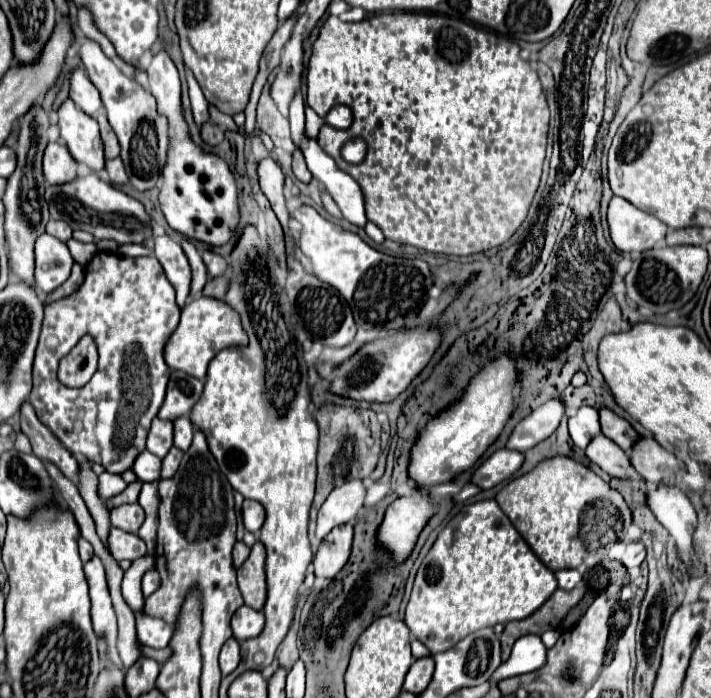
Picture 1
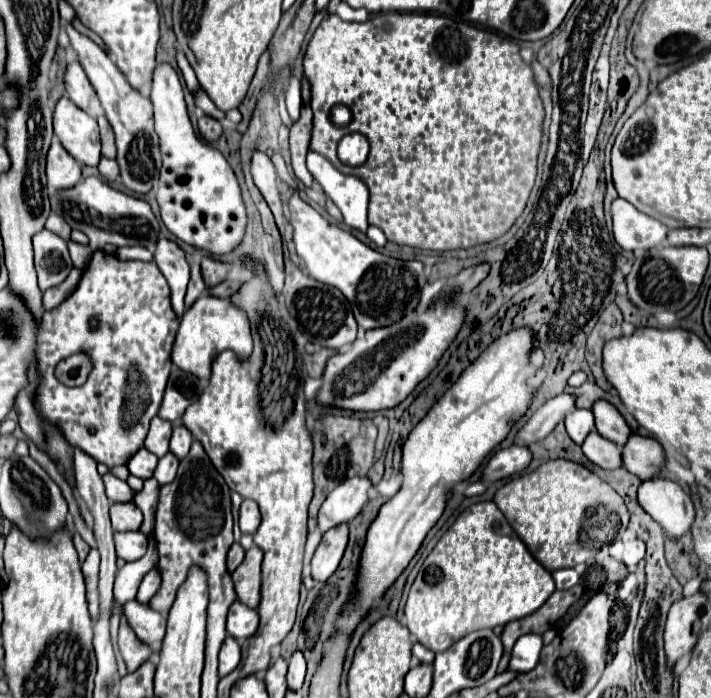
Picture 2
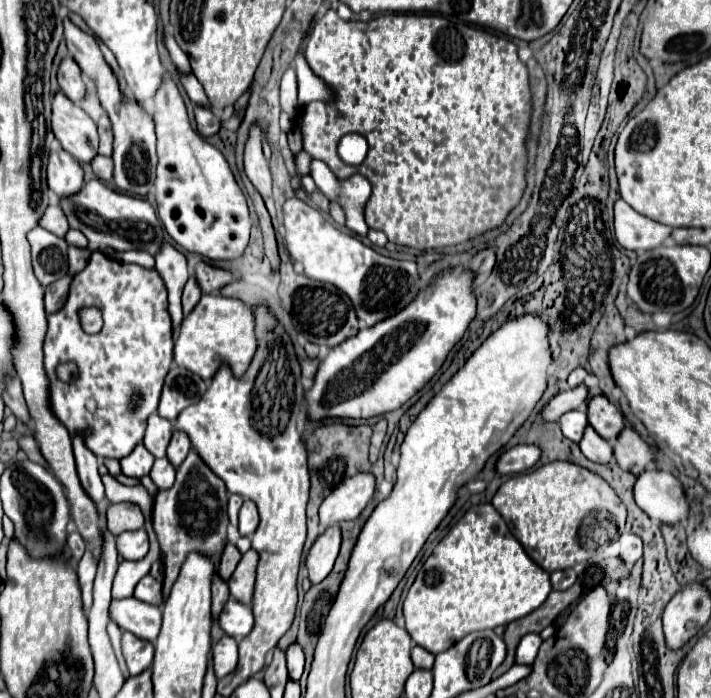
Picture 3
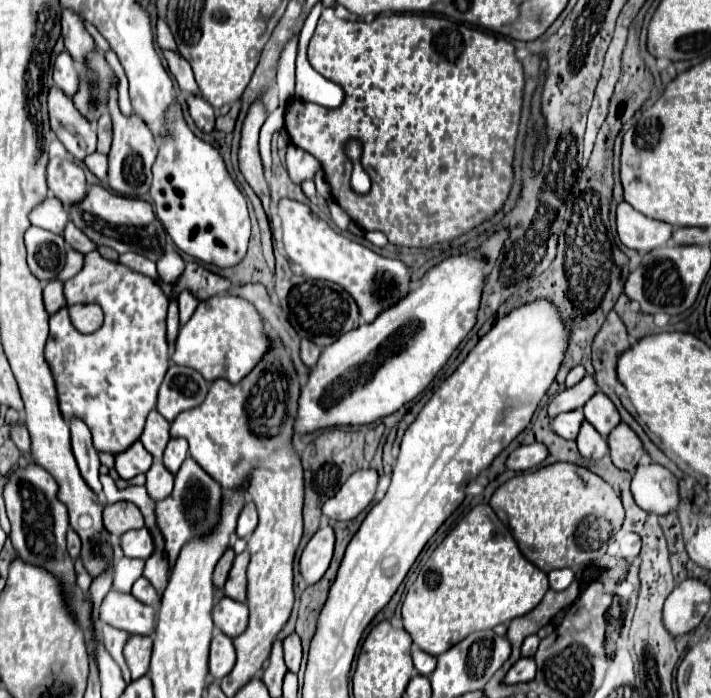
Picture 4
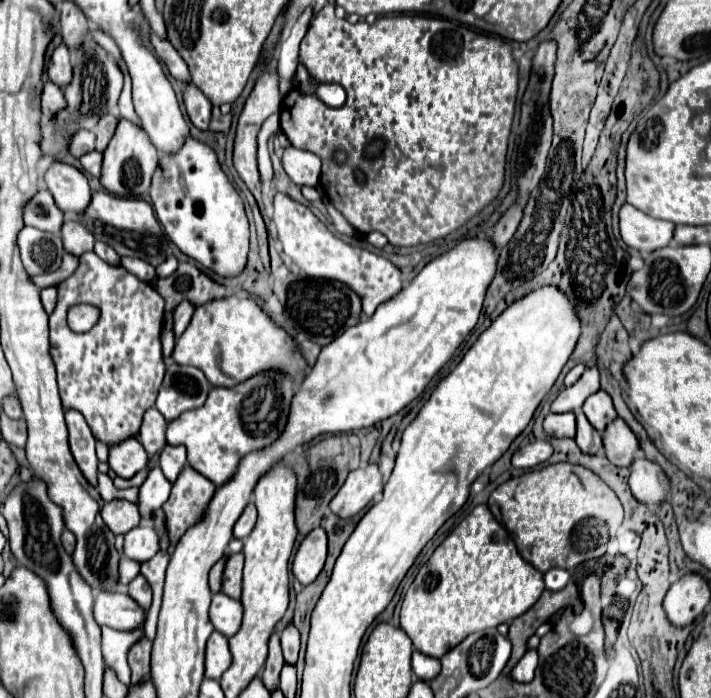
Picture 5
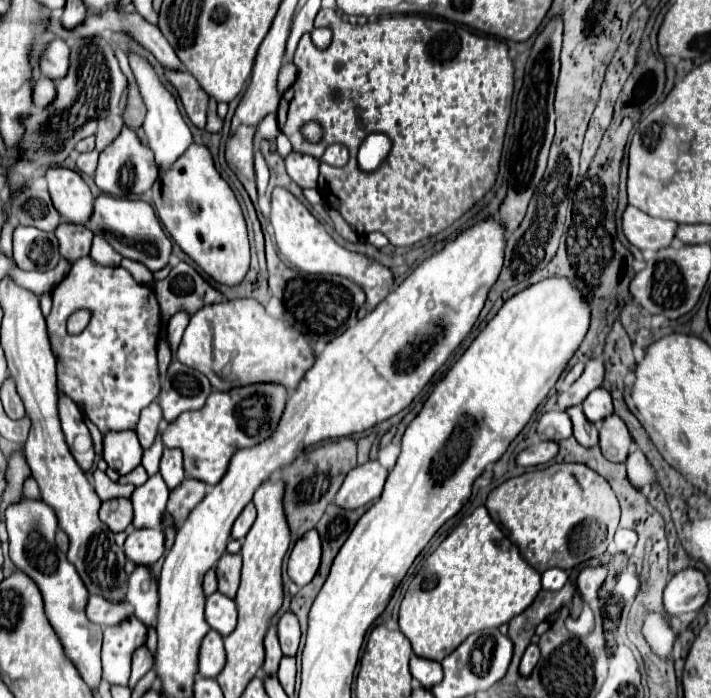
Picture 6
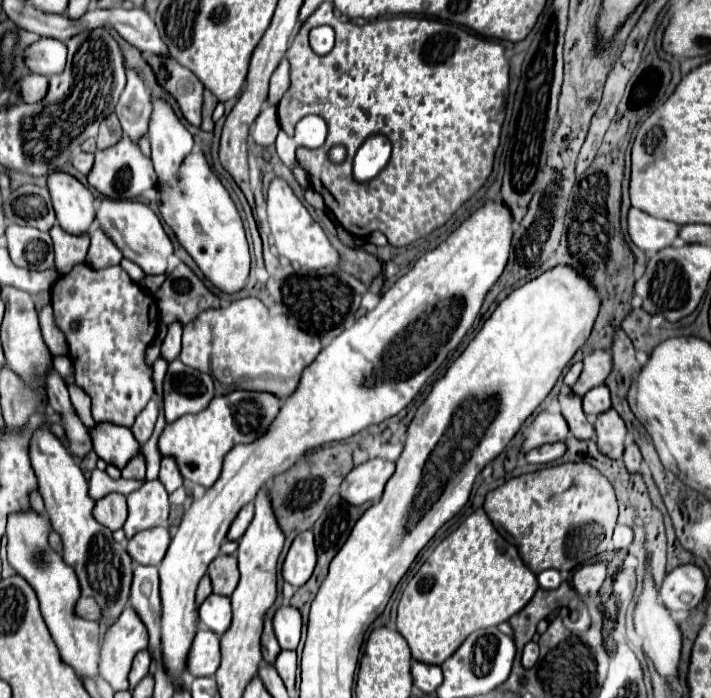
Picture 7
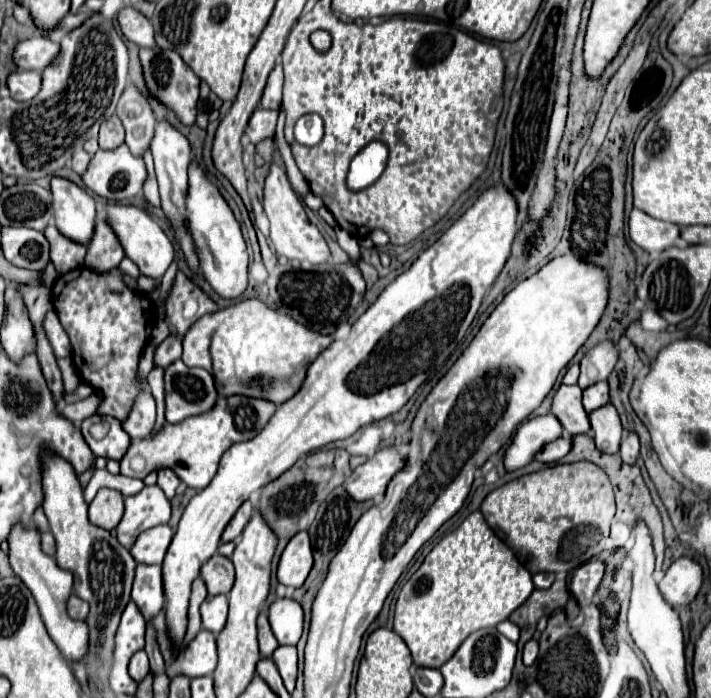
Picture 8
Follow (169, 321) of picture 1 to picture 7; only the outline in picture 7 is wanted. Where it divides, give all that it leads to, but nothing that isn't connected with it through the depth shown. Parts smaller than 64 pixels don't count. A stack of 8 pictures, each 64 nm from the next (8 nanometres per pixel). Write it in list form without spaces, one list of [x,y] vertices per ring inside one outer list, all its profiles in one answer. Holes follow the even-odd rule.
[[[80,262],[68,274],[56,280],[50,300],[54,308],[54,322],[68,344],[68,356],[74,366],[74,384],[92,400],[92,418],[98,424],[110,422],[130,428],[148,400],[156,394],[152,366],[146,362],[146,348],[150,346],[158,330],[158,306],[154,296],[144,292],[142,286],[136,284],[120,266],[96,270],[86,262]],[[74,320],[80,320],[80,330],[76,332],[70,328]]]

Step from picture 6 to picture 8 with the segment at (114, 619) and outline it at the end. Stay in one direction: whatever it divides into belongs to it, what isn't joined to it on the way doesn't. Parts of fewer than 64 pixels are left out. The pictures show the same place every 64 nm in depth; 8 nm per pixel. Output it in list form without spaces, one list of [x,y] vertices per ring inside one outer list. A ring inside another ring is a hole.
[[[72,596],[68,600],[68,614],[74,618],[74,620],[86,620],[88,614],[90,614],[90,604],[78,596]]]

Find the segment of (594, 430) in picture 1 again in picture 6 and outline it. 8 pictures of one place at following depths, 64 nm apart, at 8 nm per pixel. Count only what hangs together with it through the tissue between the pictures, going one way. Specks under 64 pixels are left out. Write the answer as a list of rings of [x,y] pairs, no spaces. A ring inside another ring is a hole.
[[[546,412],[538,422],[538,436],[540,440],[564,440],[572,436],[572,420],[566,412]]]

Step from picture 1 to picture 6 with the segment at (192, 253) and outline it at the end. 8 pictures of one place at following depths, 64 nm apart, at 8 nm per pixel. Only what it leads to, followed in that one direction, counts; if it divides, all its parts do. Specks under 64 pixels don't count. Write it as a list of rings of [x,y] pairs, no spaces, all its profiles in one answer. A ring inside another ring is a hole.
[[[176,312],[170,318],[170,322],[168,322],[168,342],[170,342],[172,354],[176,352],[176,348],[180,344],[180,338],[182,338],[186,326],[188,326],[188,322],[190,322],[190,314],[188,312]]]

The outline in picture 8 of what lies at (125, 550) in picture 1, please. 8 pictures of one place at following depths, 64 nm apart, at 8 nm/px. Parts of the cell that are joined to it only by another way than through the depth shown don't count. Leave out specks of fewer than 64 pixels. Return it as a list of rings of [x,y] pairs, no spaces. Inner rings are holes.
[[[156,526],[156,528],[144,530],[132,544],[130,554],[140,564],[162,564],[164,554],[170,546],[170,540],[172,540],[170,526]]]

